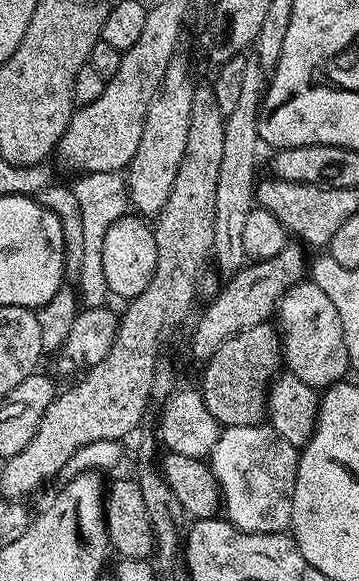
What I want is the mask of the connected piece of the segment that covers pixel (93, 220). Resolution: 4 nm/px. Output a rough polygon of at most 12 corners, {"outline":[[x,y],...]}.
{"outline":[[121,172],[77,176],[82,211],[78,291],[107,302],[104,239],[127,214]]}

